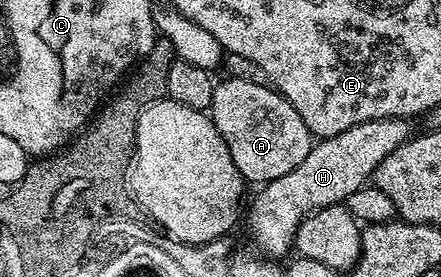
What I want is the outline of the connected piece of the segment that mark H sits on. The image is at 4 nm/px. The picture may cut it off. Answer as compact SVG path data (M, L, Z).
M400 116L360 122L360 126L344 130L344 134L319 139L311 147L308 158L304 158L292 174L261 185L259 192L262 193L250 208L250 236L259 248L257 251L270 258L279 258L291 251L300 222L321 208L345 205L346 199L356 194L356 190L367 187L376 166L380 166L392 150L411 139L410 124L409 119Z

